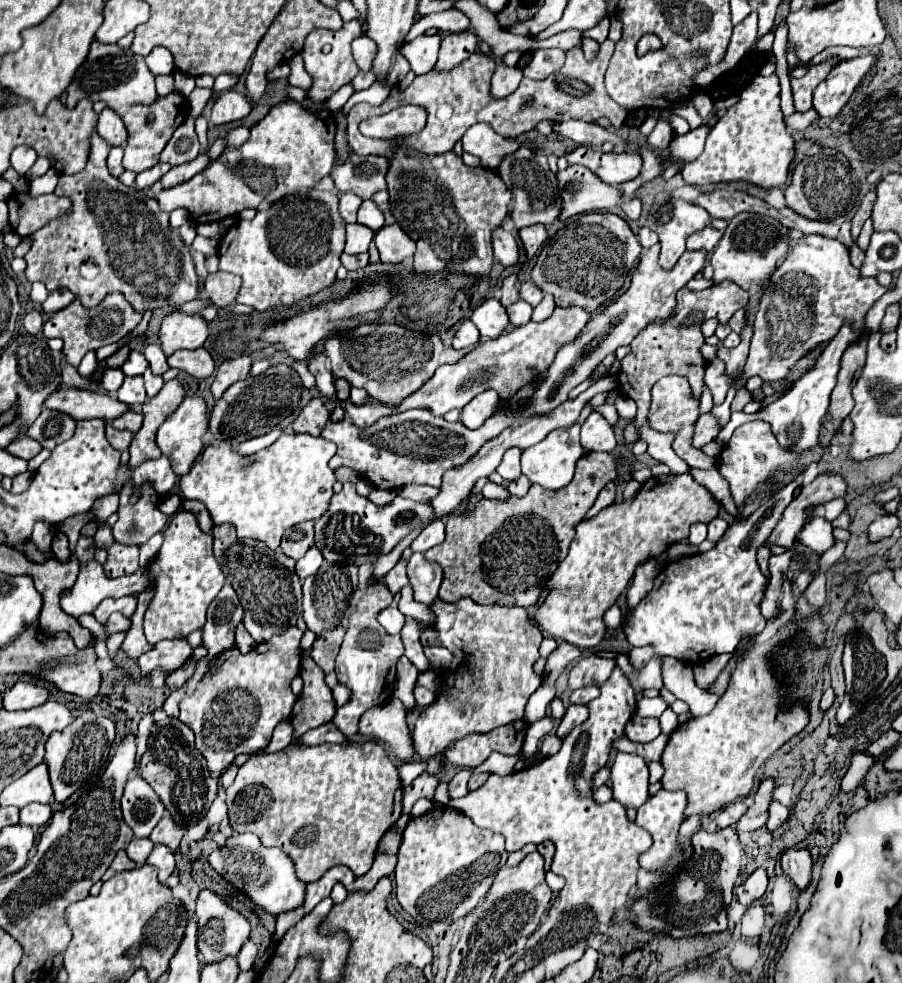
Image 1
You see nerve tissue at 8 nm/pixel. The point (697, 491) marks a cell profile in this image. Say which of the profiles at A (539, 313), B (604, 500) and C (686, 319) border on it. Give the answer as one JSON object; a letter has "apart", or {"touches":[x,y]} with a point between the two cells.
{"A":"apart","B":{"touches":[600,510]},"C":{"touches":[678,474]}}

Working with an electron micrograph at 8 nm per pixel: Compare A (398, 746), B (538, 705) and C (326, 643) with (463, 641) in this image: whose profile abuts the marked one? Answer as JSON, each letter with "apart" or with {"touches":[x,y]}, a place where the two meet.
{"A":{"touches":[413,743]},"B":{"touches":[528,699]},"C":"apart"}

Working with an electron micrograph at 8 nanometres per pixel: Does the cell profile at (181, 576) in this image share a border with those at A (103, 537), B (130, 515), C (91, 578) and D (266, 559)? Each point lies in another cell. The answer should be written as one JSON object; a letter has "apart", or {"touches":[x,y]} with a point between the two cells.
{"A":"apart","B":{"touches":[165,525]},"C":{"touches":[149,575]},"D":{"touches":[216,558]}}

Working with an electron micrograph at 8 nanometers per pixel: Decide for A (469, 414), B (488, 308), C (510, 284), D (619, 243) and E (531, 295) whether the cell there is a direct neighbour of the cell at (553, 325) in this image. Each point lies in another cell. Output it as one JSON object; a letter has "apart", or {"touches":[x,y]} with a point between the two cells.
{"A":{"touches":[480,393]},"B":{"touches":[492,338]},"C":"apart","D":{"touches":[575,306]},"E":"apart"}

